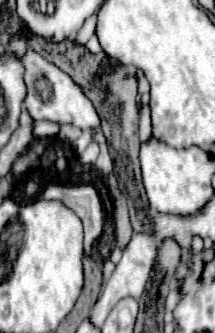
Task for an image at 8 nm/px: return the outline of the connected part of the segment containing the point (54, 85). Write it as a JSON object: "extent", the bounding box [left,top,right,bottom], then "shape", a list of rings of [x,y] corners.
{"extent":[22,52,100,132],"shape":[[[26,52],[26,56],[22,60],[26,66],[24,80],[28,86],[28,98],[24,100],[24,104],[26,104],[32,120],[50,120],[56,124],[72,124],[80,130],[94,130],[94,132],[100,130],[100,118],[98,118],[92,102],[84,96],[80,86],[66,72],[62,72],[58,66],[44,60],[36,52]]]}

